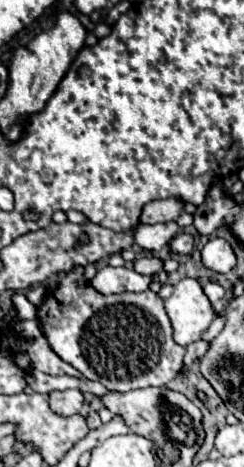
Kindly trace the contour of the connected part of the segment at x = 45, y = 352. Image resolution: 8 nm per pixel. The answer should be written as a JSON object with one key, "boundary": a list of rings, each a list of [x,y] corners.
{"boundary":[[[44,336],[34,338],[32,346],[28,348],[28,356],[32,362],[32,368],[44,372],[44,374],[68,374],[68,376],[80,376],[80,372],[76,368],[72,368],[68,362],[64,362],[48,344],[48,340]]]}

